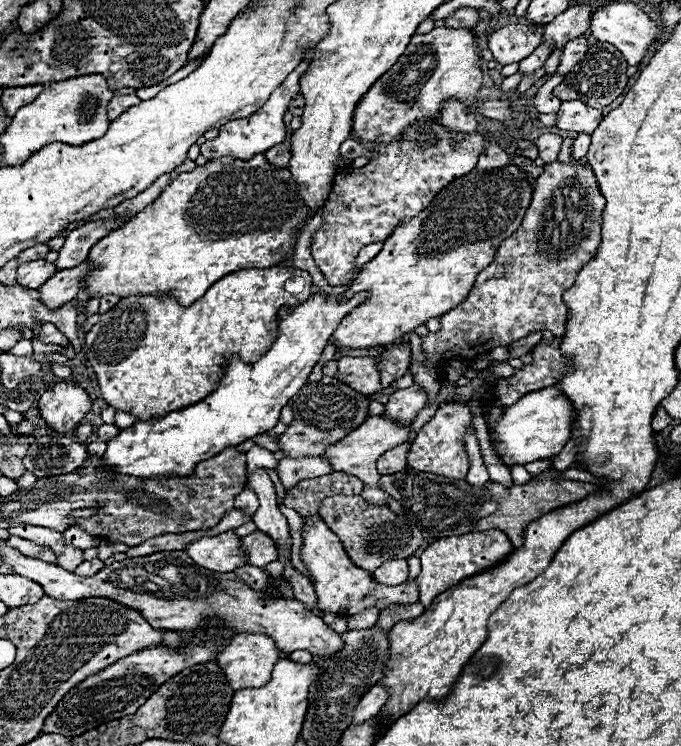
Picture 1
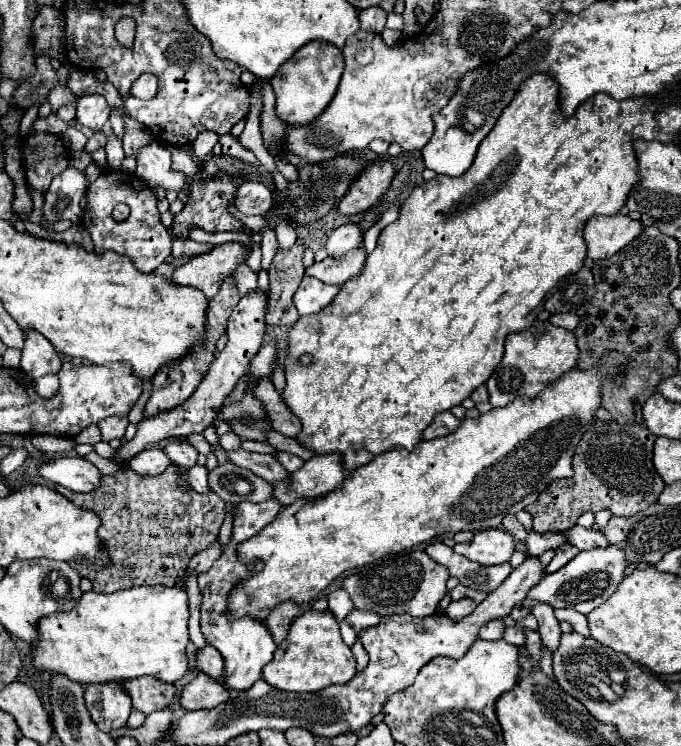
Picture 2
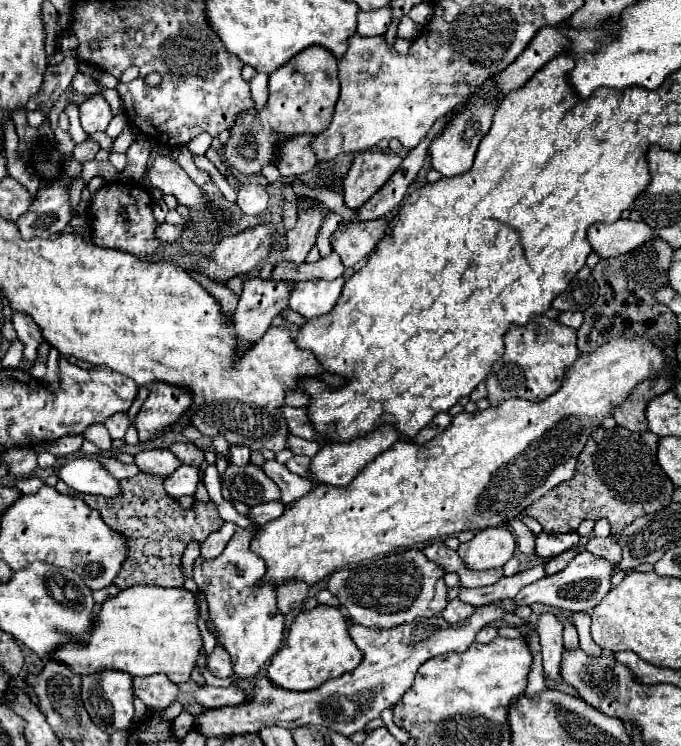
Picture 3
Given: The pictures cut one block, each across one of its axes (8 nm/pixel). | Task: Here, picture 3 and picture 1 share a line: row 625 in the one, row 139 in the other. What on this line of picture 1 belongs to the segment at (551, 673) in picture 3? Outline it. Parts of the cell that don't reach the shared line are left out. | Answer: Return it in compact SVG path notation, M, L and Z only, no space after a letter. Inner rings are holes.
M542 134L536 142L536 148L538 148L538 156L550 164L558 158L558 152L560 152L560 146L562 146L562 138L558 134Z

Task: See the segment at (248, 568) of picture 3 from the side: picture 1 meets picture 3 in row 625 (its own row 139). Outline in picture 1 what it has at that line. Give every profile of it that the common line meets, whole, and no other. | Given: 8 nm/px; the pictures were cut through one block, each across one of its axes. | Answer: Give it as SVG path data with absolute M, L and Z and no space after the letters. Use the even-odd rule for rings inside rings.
M312 52L306 54L306 58L288 74L288 78L272 92L272 96L268 98L268 102L252 116L248 118L238 118L238 120L232 120L228 124L224 124L220 128L220 134L214 138L214 140L206 140L202 146L200 146L200 152L202 156L206 156L208 160L216 160L216 158L222 158L222 156L236 156L236 158L252 158L256 154L264 154L266 150L270 150L272 146L284 142L286 138L286 128L282 124L282 118L290 106L290 102L296 98L296 94L300 92L300 76L304 74L304 70L308 70L310 66L310 60L312 60Z

